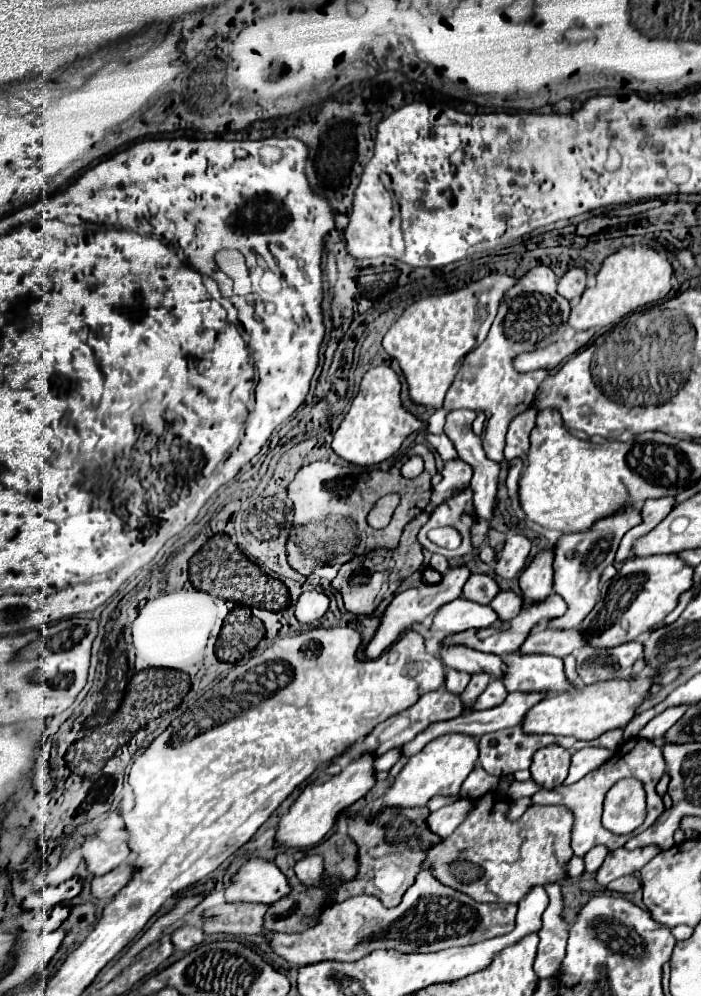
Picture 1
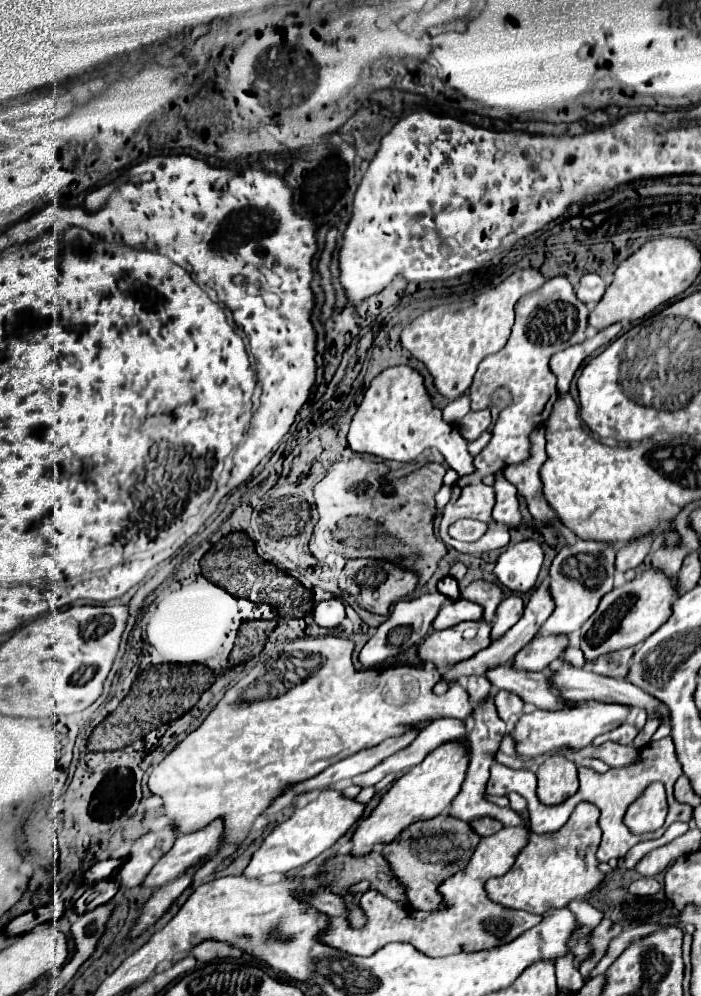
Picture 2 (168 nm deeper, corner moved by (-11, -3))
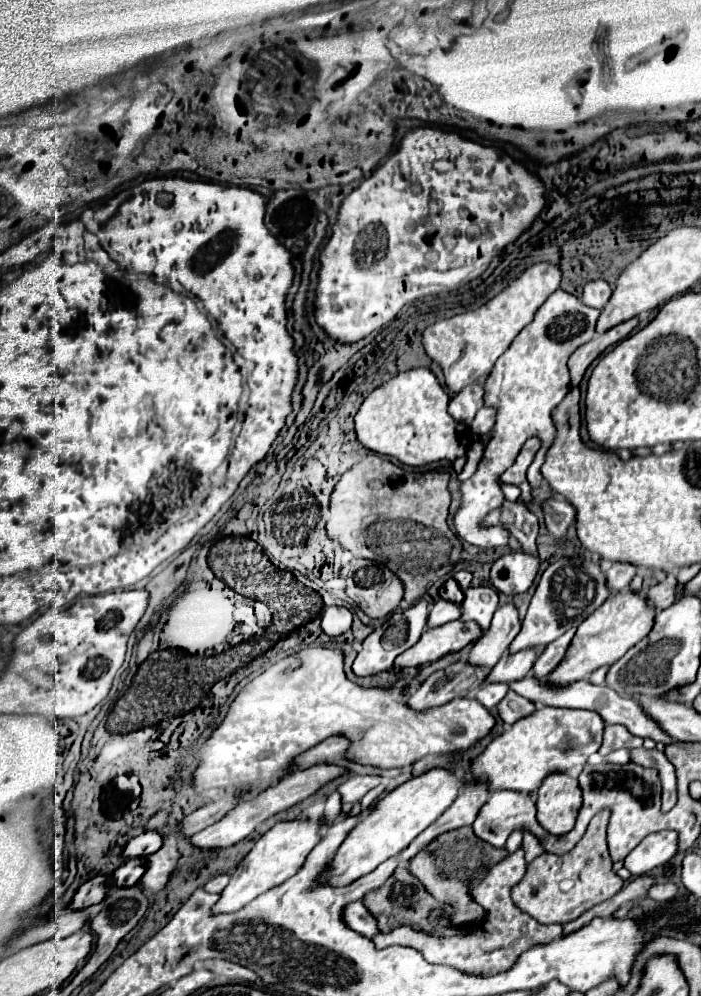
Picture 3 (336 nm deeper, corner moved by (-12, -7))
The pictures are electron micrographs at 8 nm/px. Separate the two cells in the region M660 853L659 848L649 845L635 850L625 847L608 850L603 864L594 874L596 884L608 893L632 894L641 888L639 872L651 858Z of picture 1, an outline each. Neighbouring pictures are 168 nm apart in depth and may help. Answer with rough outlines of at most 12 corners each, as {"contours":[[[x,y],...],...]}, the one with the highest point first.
{"contours":[[[649,845],[608,850],[594,874],[602,888],[624,876],[639,875],[660,853]],[[633,874],[611,881],[605,891],[617,895],[635,893],[641,884]]]}

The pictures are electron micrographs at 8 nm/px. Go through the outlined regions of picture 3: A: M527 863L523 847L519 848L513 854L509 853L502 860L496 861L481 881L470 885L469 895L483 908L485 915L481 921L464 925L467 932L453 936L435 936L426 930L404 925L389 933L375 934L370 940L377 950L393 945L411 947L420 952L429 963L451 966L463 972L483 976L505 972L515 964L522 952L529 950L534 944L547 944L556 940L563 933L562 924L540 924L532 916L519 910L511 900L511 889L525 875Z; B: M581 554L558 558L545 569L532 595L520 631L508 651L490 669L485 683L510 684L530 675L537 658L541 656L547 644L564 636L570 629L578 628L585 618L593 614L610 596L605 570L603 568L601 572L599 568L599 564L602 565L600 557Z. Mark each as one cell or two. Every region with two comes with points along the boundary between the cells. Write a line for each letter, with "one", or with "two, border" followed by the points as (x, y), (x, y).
A: one
B: two, border (543, 647), (524, 647), (515, 652), (507, 652)

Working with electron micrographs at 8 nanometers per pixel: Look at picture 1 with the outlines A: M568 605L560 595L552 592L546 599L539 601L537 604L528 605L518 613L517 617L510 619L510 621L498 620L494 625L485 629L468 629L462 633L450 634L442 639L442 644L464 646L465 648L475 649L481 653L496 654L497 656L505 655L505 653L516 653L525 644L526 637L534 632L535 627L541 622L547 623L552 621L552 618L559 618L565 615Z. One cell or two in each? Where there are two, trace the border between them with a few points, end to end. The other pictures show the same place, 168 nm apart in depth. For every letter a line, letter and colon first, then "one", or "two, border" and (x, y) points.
A: one

